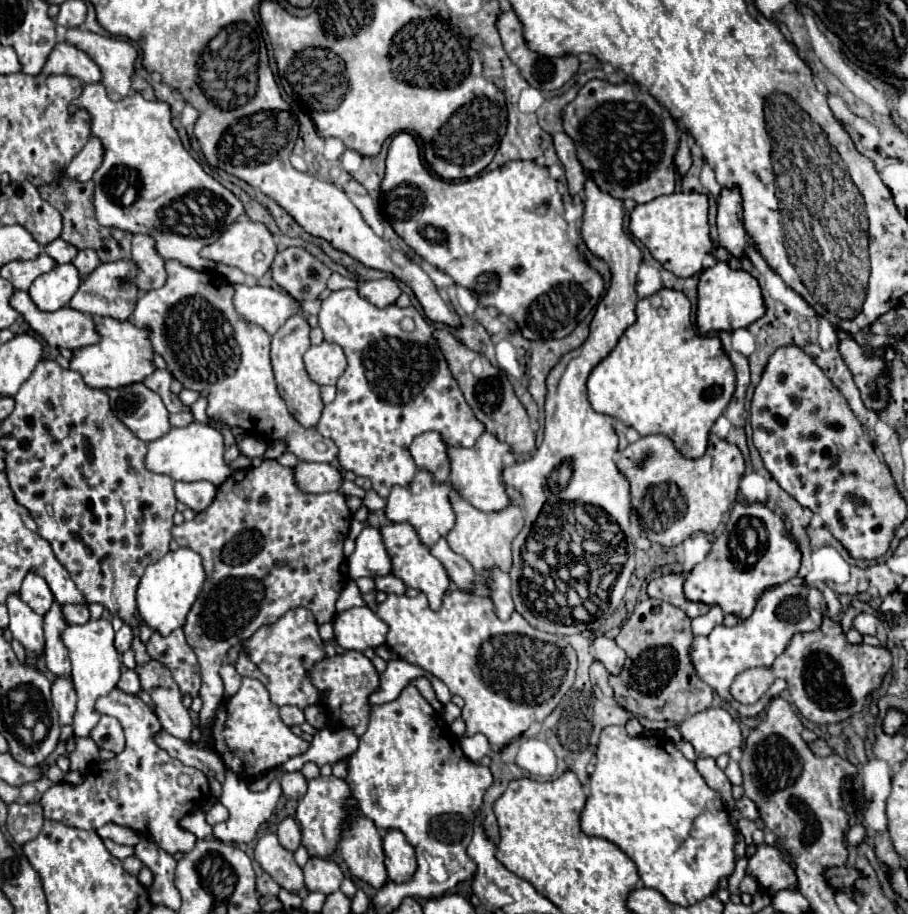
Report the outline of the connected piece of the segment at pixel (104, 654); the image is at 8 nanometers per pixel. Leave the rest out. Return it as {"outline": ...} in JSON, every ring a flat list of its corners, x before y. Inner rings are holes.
{"outline":[[90,620,84,626,68,626,62,634,62,640,70,652,72,660,72,682,78,694,78,704,76,704,76,714,74,714,74,736,88,738,92,728,100,720,100,712,96,710,96,700,100,696,106,696,120,678,122,672,122,656,118,654,114,646,114,628,108,620]]}

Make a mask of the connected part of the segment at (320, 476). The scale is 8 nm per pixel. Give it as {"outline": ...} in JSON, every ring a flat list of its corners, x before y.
{"outline":[[302,462,296,466,296,482,304,492,336,492,344,478,338,468,326,462]]}

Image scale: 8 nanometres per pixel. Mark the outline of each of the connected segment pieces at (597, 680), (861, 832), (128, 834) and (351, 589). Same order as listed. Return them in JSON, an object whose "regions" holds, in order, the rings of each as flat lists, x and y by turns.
{"regions":[[[598,660,592,662,592,666,590,666,590,680,592,680,592,684,600,686,606,696,612,696,612,688,610,688,610,684,608,684,608,676,610,676,610,674,606,672,606,668,604,668,602,662,598,662]],[[852,824,848,834,846,834,846,840,850,844,860,844,864,838,866,838,866,828,862,824]],[[106,824,106,826,98,828,96,834,100,838,110,838,110,840,114,840,118,844,126,844,126,846,136,846,140,840,138,832,134,832,132,828,126,828,126,826,118,826,118,824]],[[348,580,348,584,344,586,344,589,340,593,338,602,336,602,336,614,342,614,344,610,364,604,364,600,354,580]]]}

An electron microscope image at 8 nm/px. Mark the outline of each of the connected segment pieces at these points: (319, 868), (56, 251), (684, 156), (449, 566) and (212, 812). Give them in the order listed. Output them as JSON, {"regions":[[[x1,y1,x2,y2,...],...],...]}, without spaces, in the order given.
{"regions":[[[312,856,308,860,308,864,304,866,304,880,306,880,308,890,330,894,330,892,336,892,340,888,344,874,332,858]],[[56,238,56,240,52,240,50,244,44,246,44,252,50,258,54,258,58,264,64,264,64,262,72,262,78,250,72,244,66,244,62,238]],[[684,132,680,136,680,152,676,152,676,166,678,166,680,176,684,176,692,166,692,156,690,156,690,148,686,144,686,134]],[[440,538,434,546,434,550,430,548,430,552,444,564,444,568,448,570,448,576,450,580,460,588,460,590,466,590,466,592,472,592,474,590,474,582,476,582,476,574,472,570,472,566,462,558,458,556,456,552,450,550,446,538]],[[214,802,214,806,206,812,206,820,208,820,210,826,214,826,214,824,218,824,218,822,226,822,228,816,230,816,228,810,226,810,220,802]]]}

